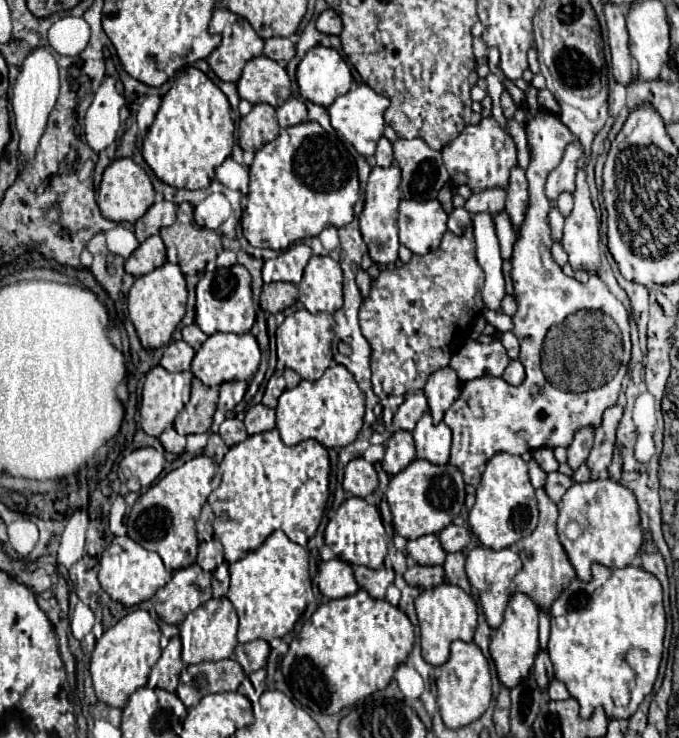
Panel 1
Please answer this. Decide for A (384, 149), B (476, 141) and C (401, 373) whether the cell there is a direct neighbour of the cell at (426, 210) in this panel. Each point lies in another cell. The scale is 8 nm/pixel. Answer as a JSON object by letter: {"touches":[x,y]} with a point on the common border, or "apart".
{"A":"apart","B":"apart","C":{"touches":[433,249]}}

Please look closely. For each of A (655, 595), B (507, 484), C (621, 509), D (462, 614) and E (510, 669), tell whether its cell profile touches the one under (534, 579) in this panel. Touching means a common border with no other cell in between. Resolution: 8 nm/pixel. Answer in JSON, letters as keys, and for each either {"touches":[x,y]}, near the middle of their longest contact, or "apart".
{"A":{"touches":[560,593]},"B":{"touches":[537,519]},"C":{"touches":[562,545]},"D":"apart","E":{"touches":[528,597]}}

